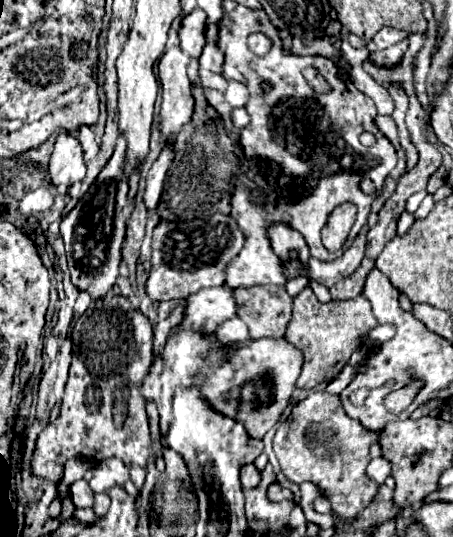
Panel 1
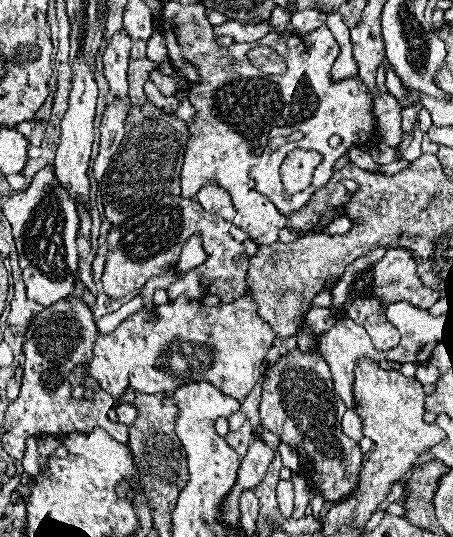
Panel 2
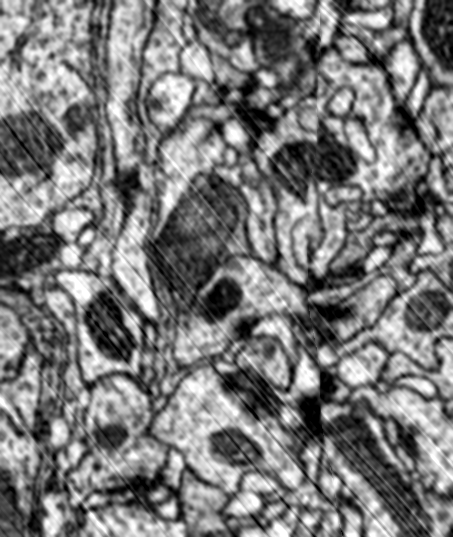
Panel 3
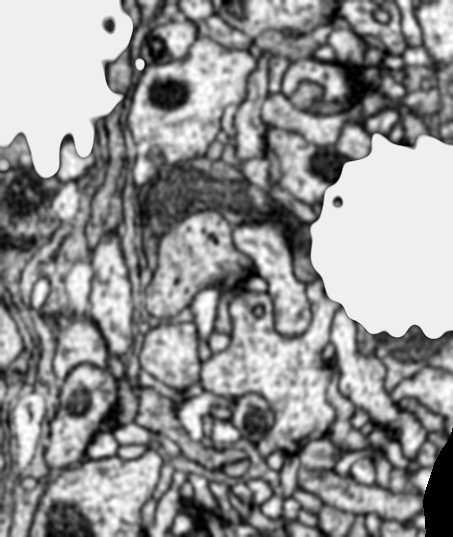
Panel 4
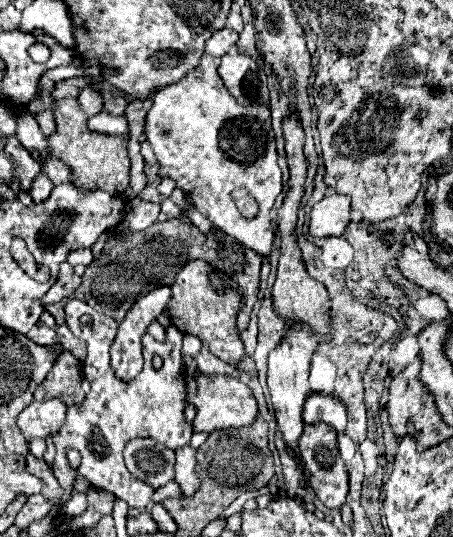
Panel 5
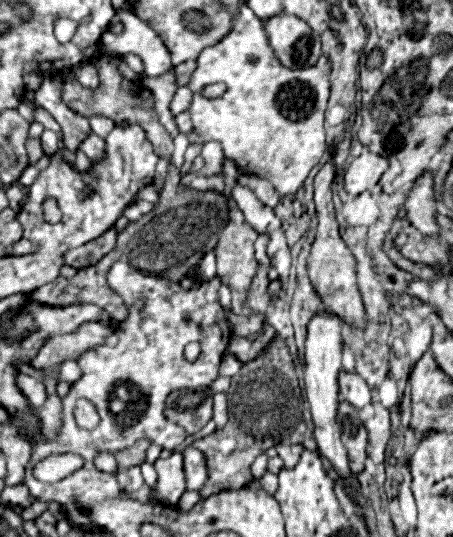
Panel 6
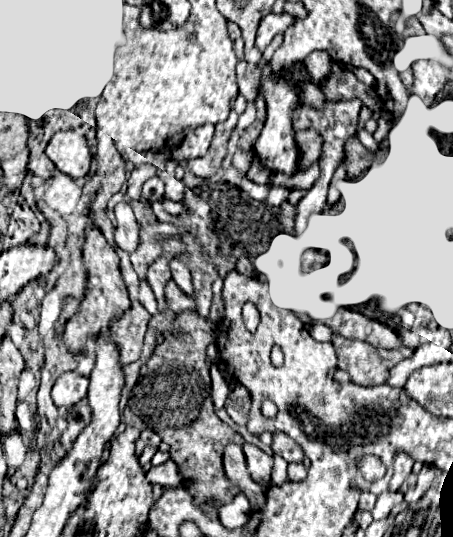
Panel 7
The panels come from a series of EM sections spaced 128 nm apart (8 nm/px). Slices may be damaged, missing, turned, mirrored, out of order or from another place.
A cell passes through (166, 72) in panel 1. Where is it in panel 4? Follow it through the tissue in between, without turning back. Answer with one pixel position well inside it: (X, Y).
(171, 42)

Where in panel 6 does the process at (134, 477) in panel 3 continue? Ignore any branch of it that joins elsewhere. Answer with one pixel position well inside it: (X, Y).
(353, 435)

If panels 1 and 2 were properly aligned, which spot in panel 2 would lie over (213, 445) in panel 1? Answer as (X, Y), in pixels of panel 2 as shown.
(189, 397)

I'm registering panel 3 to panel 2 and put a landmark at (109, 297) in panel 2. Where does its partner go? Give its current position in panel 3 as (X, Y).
(175, 365)

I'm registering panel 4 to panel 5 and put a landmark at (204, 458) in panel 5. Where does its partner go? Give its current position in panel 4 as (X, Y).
(199, 407)

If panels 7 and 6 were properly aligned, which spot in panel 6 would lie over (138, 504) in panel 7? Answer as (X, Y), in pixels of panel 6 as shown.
(287, 519)

